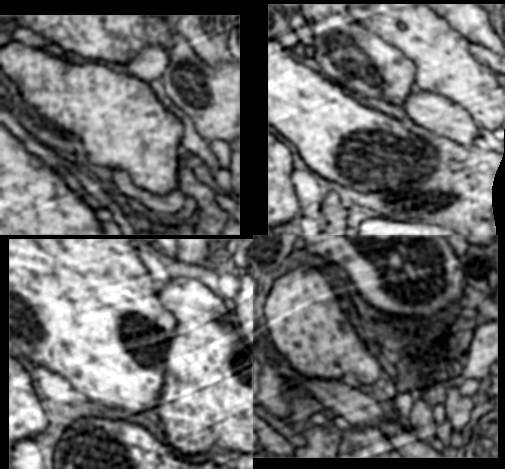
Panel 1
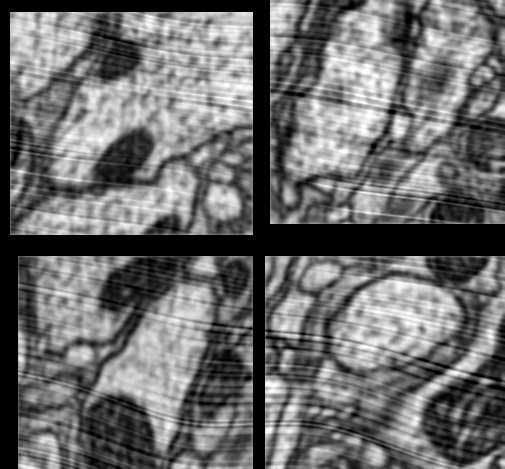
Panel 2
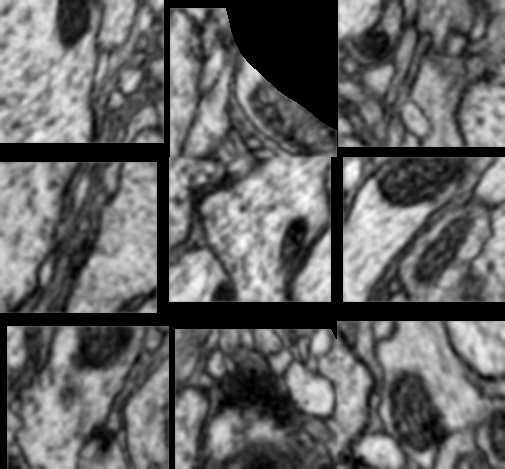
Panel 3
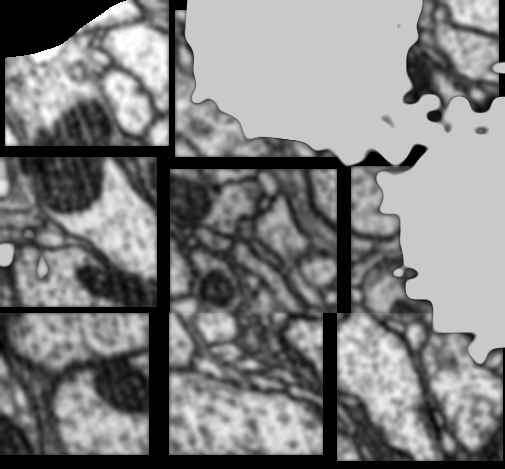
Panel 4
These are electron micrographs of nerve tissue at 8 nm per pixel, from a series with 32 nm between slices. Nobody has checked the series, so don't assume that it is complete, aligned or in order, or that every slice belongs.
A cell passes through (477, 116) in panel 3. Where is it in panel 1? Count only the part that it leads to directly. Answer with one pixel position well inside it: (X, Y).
(304, 324)

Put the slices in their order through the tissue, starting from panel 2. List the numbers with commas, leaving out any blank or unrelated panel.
2, 4, 1, 3

